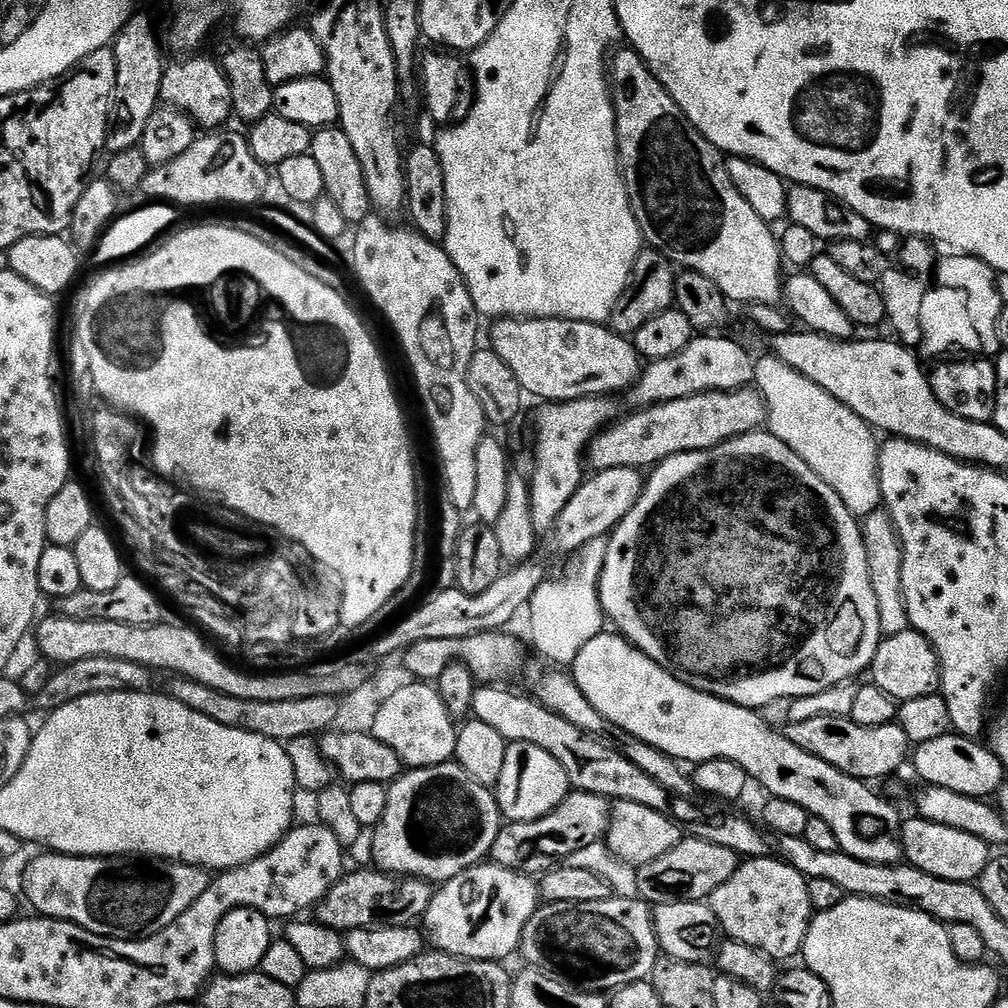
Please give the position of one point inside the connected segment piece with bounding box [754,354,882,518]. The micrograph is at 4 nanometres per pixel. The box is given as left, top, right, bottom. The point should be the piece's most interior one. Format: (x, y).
(841, 448)

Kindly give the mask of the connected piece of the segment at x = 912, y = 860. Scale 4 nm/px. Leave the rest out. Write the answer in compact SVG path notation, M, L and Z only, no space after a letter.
M919 818L911 819L901 823L899 835L904 848L903 859L907 863L926 874L934 874L934 878L946 878L946 882L970 884L979 881L990 859L990 845L986 841L951 826Z

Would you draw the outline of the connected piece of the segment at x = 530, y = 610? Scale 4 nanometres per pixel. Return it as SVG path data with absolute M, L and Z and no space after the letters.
M605 538L586 542L567 557L568 565L557 580L545 578L538 590L534 590L526 609L528 632L532 635L533 646L548 659L549 665L571 666L578 654L582 654L582 646L605 631L606 617L600 605L600 571L607 549Z

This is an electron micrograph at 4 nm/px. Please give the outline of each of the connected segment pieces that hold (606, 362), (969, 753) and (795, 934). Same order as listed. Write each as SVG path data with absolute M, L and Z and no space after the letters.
M506 316L496 318L491 321L492 324L492 341L490 347L492 351L498 354L498 358L502 358L502 362L506 362L506 366L510 366L510 370L514 370L514 378L518 378L518 382L522 385L525 393L529 397L537 396L540 402L555 402L558 400L581 400L587 396L607 396L616 394L612 392L620 392L631 389L642 371L642 357L636 350L636 345L627 336L620 336L617 332L604 324L591 324L590 322L582 322L581 320L559 320L558 318L517 318L514 316Z
M949 734L942 738L934 738L925 744L917 744L910 764L916 767L925 785L934 787L948 787L960 795L975 796L977 798L992 798L1005 783L1006 765L996 757L987 743L970 736Z
M771 855L745 859L732 877L710 897L710 907L716 915L719 931L727 939L746 942L762 950L777 962L801 955L814 909L810 902L808 877L790 866L783 858L772 860Z

